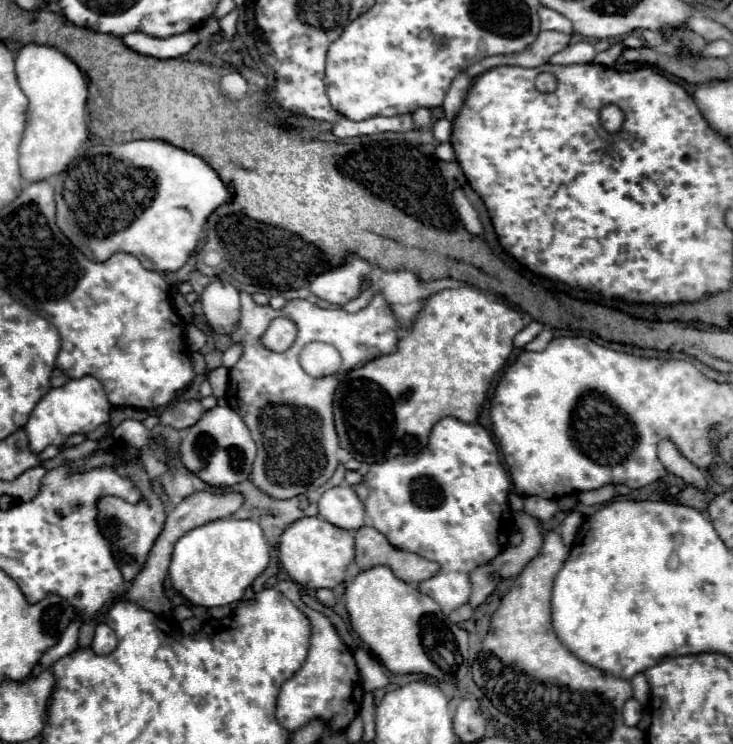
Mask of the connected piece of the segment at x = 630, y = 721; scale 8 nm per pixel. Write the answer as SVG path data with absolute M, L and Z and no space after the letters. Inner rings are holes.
M628 699L628 703L624 705L624 723L626 725L638 725L640 713L642 713L642 705L636 699Z

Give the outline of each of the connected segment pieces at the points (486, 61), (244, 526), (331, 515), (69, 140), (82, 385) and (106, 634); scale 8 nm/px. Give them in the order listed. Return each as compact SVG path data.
M540 31L536 41L526 47L522 53L512 53L512 55L490 55L484 57L476 63L472 63L470 67L464 69L464 73L468 77L476 77L480 73L484 73L486 69L498 67L498 65L520 65L520 67L540 67L544 63L548 63L548 59L562 51L568 43L570 43L572 35L560 33L560 31Z
M218 519L204 527L188 531L172 551L170 581L190 603L202 607L222 607L240 601L250 583L266 569L270 561L268 541L256 521Z
M340 485L324 491L318 503L318 511L322 519L340 529L356 531L366 523L364 505L350 485Z
M24 45L16 57L18 85L28 97L26 131L20 143L20 173L28 183L60 175L88 141L88 87L82 71L54 47Z
M92 377L68 379L62 387L50 389L44 395L44 399L40 399L40 403L34 407L28 423L24 425L30 451L34 455L38 455L48 445L62 447L68 441L68 437L72 437L76 433L80 433L80 435L92 433L94 429L98 429L100 425L110 421L110 411L112 411L112 405L108 403L108 399L104 395L104 387L98 379L92 379Z
M100 623L96 627L96 633L94 633L92 651L96 655L108 655L108 653L114 651L114 647L116 647L116 635L114 635L114 631L106 623Z

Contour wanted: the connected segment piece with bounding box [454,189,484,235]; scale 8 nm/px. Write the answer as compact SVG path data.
M456 189L456 191L454 191L454 205L456 205L456 209L458 209L458 215L460 215L460 221L464 223L464 227L466 227L470 233L474 233L474 235L482 235L482 233L484 233L484 227L482 227L482 223L480 223L480 219L478 219L478 213L476 213L476 209L470 205L470 201L468 201L468 197L464 195L462 189Z

